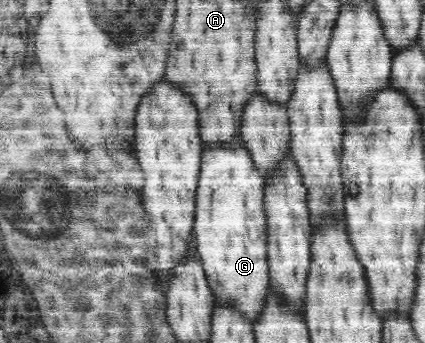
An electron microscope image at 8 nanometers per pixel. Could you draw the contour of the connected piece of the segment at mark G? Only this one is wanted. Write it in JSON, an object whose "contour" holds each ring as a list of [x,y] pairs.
{"contour":[[[243,141],[232,148],[211,146],[203,149],[201,167],[196,189],[196,209],[194,219],[195,253],[201,260],[209,289],[213,290],[214,301],[229,306],[243,314],[251,323],[263,314],[270,289],[268,264],[268,224],[264,208],[264,187],[261,173],[253,165],[253,158],[245,149]]]}

